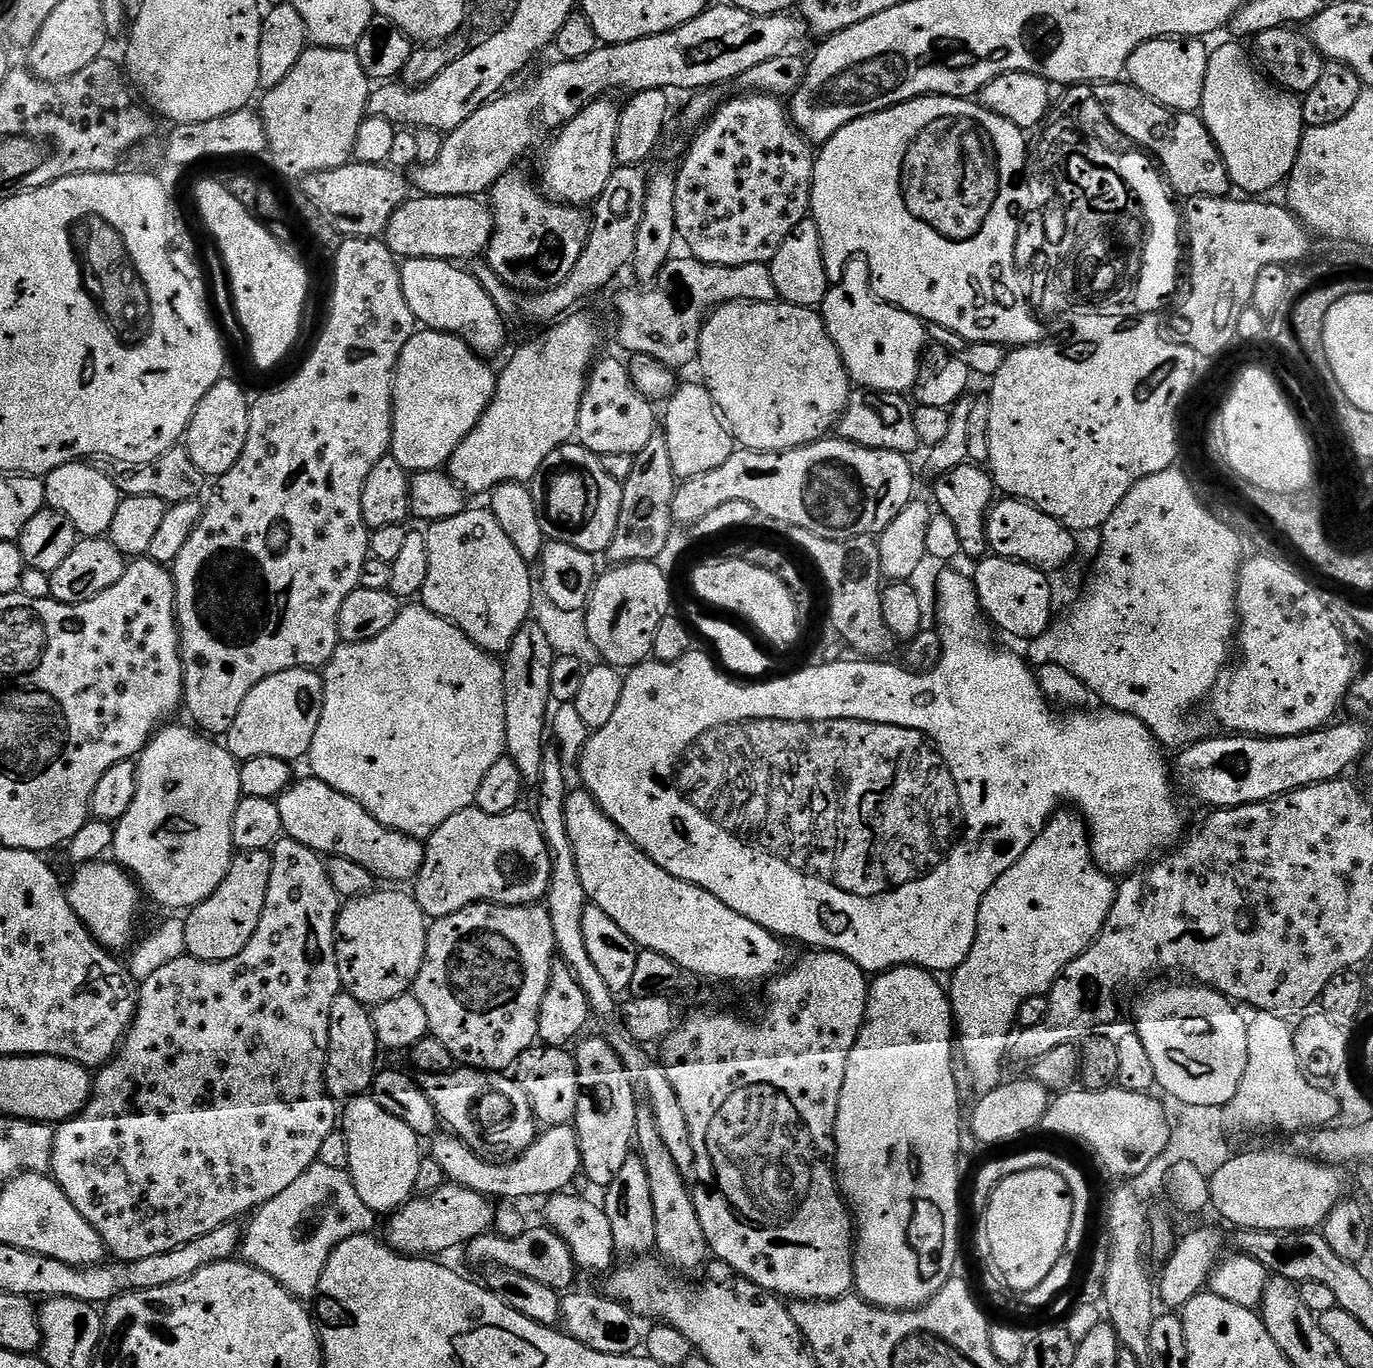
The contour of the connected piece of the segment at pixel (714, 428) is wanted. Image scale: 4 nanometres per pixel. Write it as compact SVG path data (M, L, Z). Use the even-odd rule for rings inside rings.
M681 383L667 401L668 417L663 417L662 432L668 439L670 462L673 464L673 474L681 481L692 476L706 474L706 470L714 470L726 462L734 451L734 441L728 431L717 407L703 383Z

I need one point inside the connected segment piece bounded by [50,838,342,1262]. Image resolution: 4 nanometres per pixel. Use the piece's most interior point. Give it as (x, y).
(215, 1103)

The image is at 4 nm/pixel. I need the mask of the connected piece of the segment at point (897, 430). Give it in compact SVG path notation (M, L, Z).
M856 390L848 397L848 404L840 414L838 421L839 439L849 440L851 444L861 444L863 448L877 448L878 450L890 450L903 454L911 454L918 448L920 439L918 430L914 430L914 408L907 395L899 392L869 392Z

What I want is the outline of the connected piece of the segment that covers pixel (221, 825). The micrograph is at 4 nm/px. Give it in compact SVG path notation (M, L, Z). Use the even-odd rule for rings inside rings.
M161 727L153 735L135 761L134 802L130 802L130 810L114 825L110 852L116 855L115 863L134 877L147 899L149 896L164 908L191 910L218 890L232 865L232 819L242 799L240 764L223 743L191 727L168 727Z

